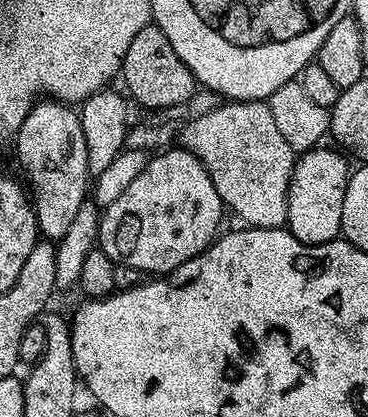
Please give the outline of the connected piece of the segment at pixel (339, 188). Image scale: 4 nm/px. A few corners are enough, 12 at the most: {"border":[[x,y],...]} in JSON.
{"border":[[339,150],[303,152],[286,227],[302,244],[341,234],[352,171]]}

